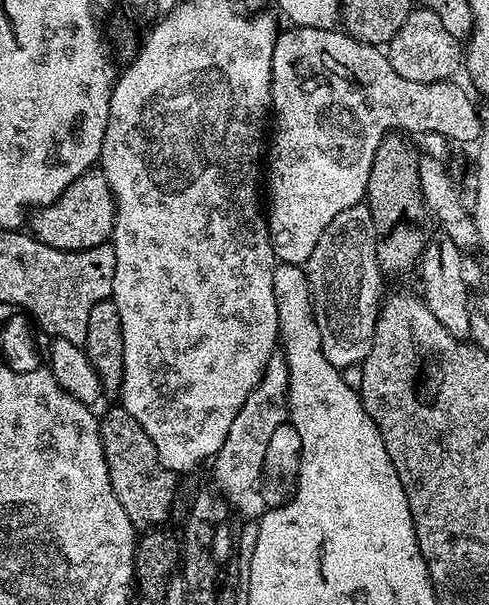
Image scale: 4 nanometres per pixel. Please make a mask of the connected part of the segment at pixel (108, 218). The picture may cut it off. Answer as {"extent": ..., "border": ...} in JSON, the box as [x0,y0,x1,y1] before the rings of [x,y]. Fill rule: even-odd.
{"extent":[30,170,116,252],"border":[[[93,170],[79,176],[53,204],[35,209],[30,216],[30,232],[51,248],[63,252],[81,252],[111,241],[115,217],[116,199],[112,196],[110,186],[102,171]]]}

